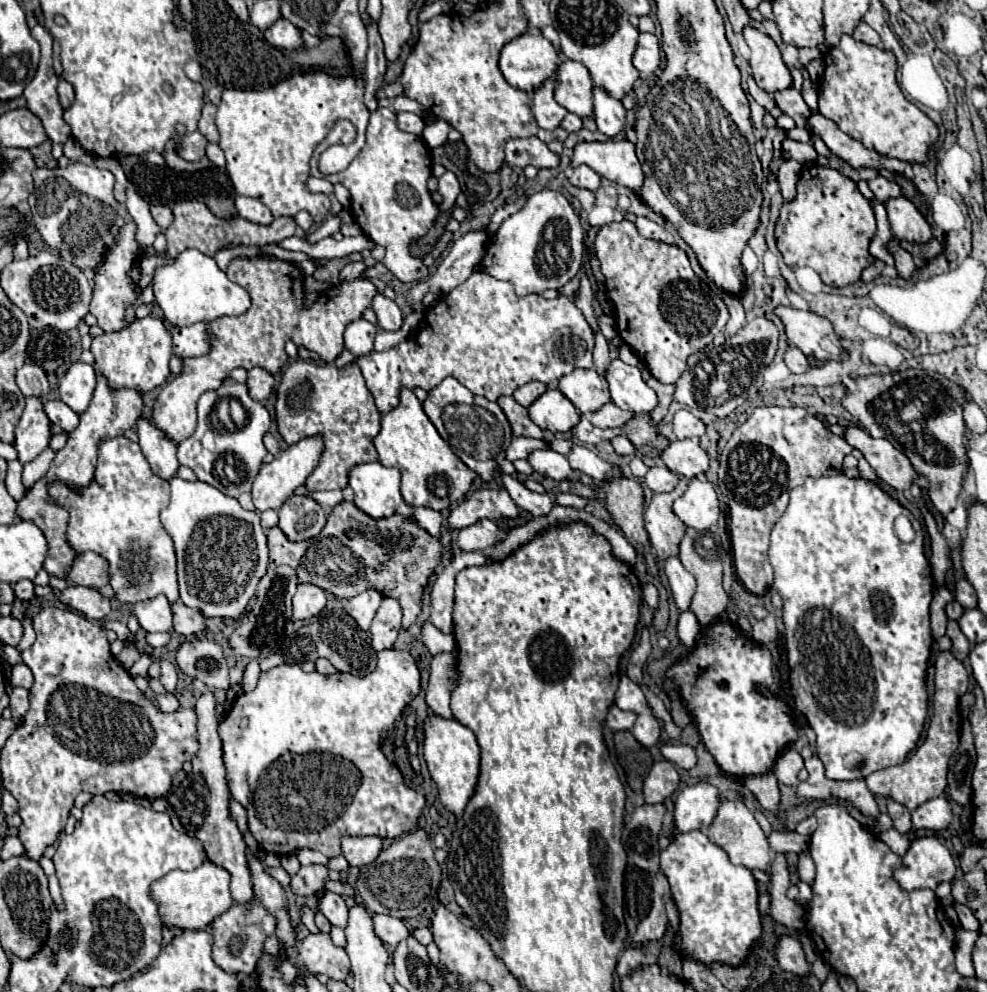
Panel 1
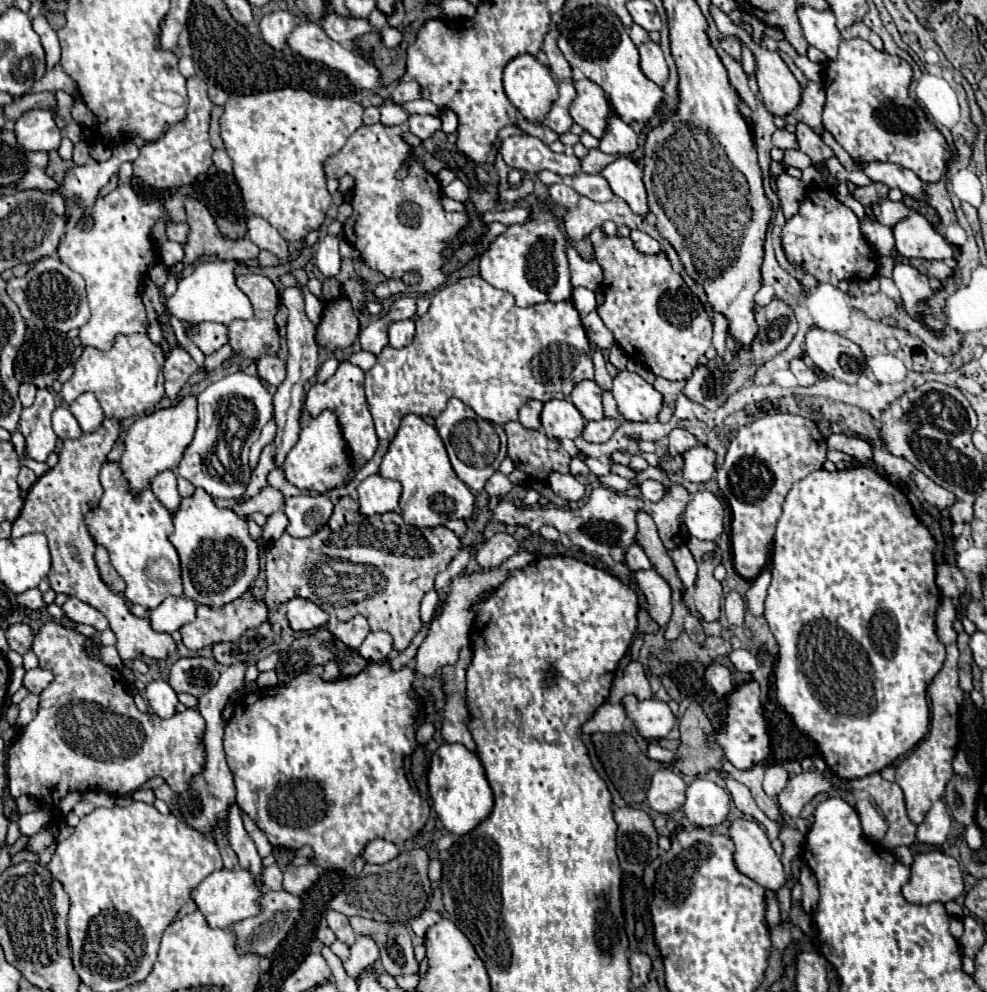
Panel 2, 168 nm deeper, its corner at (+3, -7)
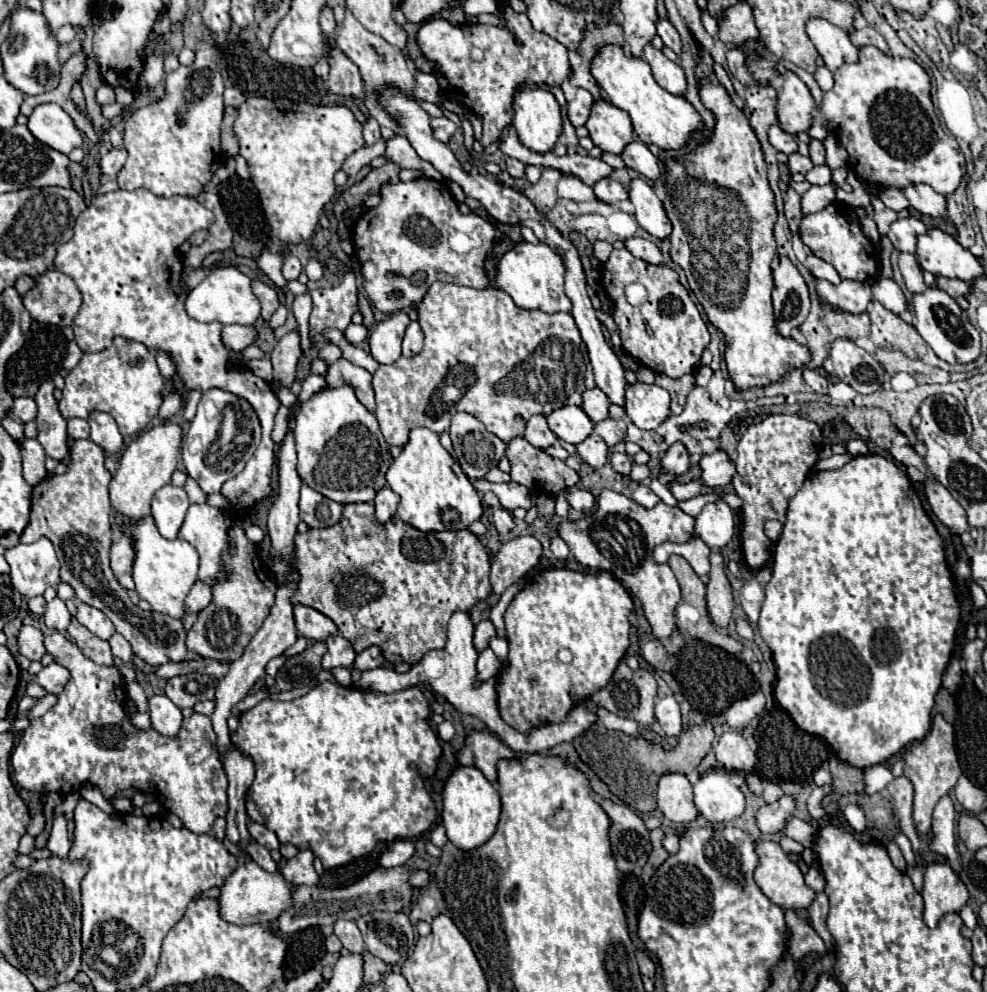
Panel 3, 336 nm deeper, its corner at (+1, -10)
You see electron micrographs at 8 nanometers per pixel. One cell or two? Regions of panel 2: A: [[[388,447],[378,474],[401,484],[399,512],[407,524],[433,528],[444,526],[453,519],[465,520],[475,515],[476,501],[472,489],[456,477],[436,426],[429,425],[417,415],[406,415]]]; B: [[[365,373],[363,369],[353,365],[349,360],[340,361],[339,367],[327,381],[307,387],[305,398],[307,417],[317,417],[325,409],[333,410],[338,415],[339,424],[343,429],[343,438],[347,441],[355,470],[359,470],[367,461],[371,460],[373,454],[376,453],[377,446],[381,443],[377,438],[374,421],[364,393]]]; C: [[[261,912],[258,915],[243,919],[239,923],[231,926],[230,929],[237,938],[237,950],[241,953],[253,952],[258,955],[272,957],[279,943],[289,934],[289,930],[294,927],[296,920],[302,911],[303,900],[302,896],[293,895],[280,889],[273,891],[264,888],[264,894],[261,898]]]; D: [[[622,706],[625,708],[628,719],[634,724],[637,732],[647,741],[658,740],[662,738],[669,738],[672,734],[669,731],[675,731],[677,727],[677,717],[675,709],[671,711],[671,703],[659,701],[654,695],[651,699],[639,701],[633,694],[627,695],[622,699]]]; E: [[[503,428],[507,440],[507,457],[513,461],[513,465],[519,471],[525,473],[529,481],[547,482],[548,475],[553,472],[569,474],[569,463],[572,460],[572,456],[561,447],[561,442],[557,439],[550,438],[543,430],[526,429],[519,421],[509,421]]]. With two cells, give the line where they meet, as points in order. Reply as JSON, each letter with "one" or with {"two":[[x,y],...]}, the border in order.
{"A":"one","B":"one","C":"one","D":"one","E":"one"}

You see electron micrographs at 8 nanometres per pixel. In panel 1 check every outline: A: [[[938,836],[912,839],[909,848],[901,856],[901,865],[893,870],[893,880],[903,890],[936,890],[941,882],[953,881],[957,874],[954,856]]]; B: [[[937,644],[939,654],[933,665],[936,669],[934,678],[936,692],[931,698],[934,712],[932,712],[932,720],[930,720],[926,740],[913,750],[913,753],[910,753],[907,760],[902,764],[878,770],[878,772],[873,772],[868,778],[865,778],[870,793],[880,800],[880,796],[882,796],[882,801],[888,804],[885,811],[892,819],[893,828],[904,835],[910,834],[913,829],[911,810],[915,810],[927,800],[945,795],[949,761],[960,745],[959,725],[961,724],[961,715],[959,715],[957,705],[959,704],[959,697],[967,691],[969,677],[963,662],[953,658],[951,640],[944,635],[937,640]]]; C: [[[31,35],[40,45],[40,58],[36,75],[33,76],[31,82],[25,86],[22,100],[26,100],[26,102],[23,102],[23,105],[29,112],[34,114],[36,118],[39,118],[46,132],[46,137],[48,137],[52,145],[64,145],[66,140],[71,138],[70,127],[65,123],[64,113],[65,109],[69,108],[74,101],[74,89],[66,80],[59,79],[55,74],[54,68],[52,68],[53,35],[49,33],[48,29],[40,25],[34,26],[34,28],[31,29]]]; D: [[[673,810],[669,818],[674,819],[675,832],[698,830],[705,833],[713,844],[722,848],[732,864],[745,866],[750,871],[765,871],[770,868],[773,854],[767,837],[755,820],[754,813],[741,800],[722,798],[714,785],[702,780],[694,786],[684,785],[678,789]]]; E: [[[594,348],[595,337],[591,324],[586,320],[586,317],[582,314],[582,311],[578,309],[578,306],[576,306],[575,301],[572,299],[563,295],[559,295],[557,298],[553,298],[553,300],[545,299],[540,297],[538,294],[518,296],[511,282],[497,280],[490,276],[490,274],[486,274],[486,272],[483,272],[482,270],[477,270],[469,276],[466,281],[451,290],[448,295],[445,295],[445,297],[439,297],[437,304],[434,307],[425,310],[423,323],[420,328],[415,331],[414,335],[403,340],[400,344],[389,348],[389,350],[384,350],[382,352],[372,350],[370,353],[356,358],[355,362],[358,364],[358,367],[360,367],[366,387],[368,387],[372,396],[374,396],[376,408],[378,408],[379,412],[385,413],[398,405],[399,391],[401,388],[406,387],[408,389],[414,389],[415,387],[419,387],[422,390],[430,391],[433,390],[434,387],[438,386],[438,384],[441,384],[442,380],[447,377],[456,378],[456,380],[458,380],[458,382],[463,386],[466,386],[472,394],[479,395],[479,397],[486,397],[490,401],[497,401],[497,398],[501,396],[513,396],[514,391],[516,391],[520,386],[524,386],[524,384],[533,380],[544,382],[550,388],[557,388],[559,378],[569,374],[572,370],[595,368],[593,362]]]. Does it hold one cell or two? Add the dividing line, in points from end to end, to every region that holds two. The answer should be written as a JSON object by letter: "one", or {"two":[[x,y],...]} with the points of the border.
{"A":"one","B":{"two":[[885,801],[888,798],[893,799],[902,803],[910,810]]},"C":{"two":[[59,79],[56,85],[57,100],[64,109]]},"D":{"two":[[722,798],[714,816],[706,833]]},"E":"one"}

